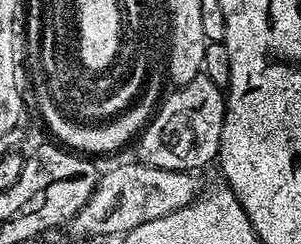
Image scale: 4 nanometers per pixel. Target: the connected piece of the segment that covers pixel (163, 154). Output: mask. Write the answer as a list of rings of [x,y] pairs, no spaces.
[[[204,73],[198,74],[174,92],[174,96],[166,95],[162,99],[140,133],[137,156],[148,166],[193,172],[218,157],[226,95]]]

